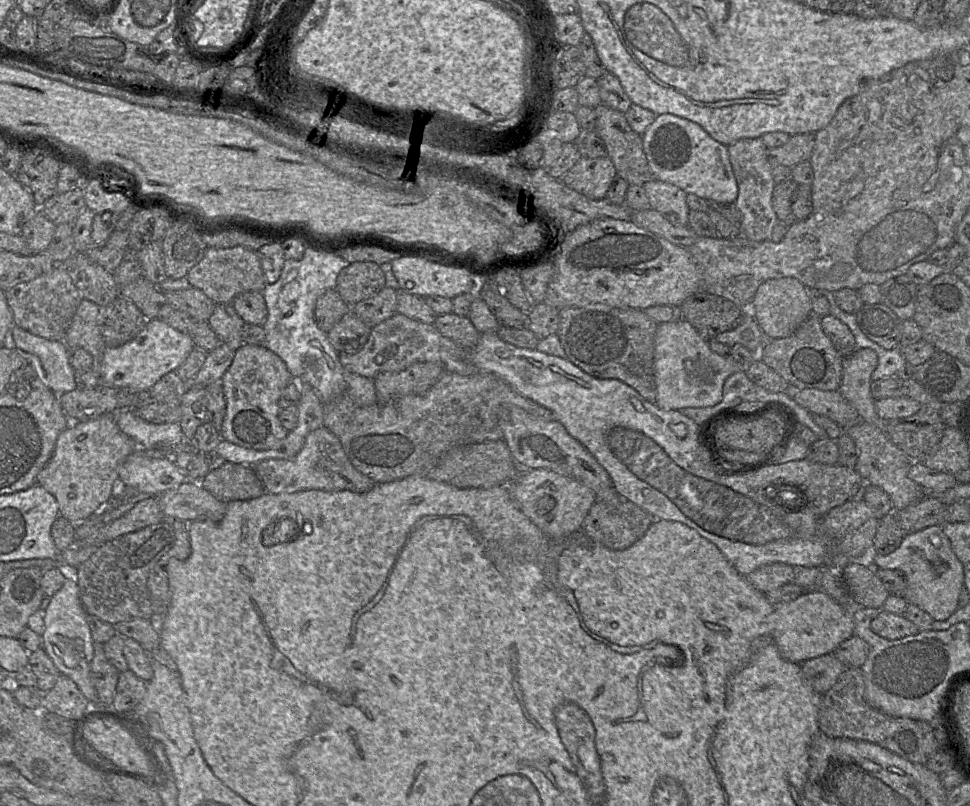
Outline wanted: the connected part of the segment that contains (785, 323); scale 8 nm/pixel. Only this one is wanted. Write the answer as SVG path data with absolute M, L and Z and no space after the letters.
M793 277L769 279L758 287L750 305L750 312L770 338L788 337L812 314L807 287Z

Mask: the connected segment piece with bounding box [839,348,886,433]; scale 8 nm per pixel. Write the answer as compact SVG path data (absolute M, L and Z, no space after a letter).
M870 348L856 349L844 356L843 375L839 391L857 410L860 419L885 431L886 421L876 412L871 395L871 375L878 363L877 354Z

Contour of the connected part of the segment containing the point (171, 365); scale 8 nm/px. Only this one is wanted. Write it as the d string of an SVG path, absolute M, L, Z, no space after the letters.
M151 319L133 340L104 350L98 373L101 385L133 391L149 391L164 375L175 371L195 348L192 338L159 319Z

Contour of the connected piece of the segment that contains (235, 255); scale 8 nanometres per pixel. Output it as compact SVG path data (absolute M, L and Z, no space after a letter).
M244 246L208 247L203 258L189 270L186 277L191 287L200 289L215 304L231 304L236 296L244 292L263 292L267 284L257 251L252 251Z

